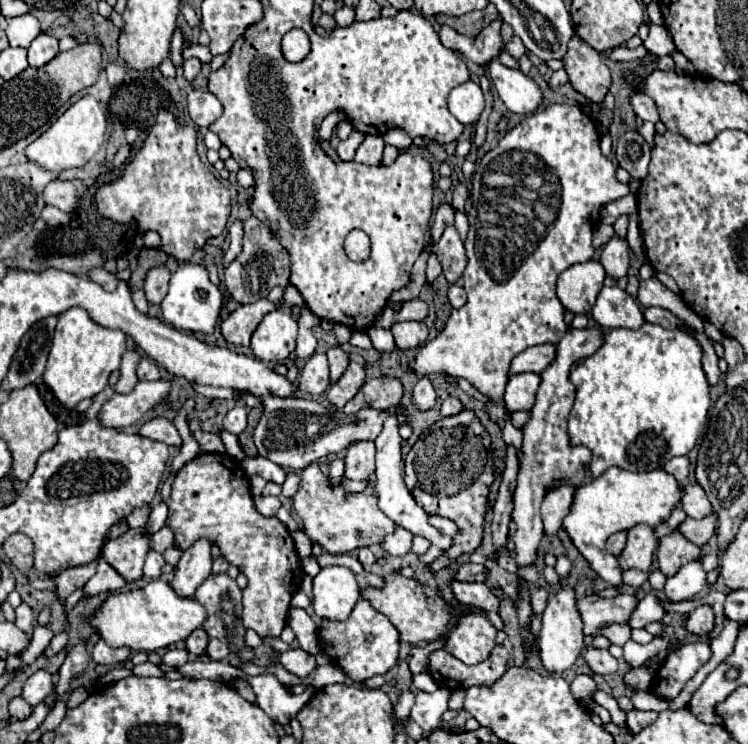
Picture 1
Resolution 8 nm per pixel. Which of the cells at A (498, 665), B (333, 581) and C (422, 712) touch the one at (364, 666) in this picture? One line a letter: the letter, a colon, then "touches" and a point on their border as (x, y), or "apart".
A: apart
B: touches (345, 618)
C: apart

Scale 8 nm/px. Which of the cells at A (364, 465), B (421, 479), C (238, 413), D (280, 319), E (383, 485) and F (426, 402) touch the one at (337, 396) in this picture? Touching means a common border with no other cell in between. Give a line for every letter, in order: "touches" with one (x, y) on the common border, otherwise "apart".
A: apart
B: apart
C: apart
D: apart
E: apart
F: apart

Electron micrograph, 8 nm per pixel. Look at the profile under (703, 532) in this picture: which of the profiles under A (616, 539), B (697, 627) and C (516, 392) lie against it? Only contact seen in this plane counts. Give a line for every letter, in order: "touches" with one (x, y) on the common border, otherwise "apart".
A: apart
B: apart
C: apart

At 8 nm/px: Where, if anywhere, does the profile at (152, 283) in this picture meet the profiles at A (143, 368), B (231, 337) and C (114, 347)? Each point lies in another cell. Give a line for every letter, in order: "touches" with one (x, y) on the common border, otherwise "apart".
A: apart
B: apart
C: apart

